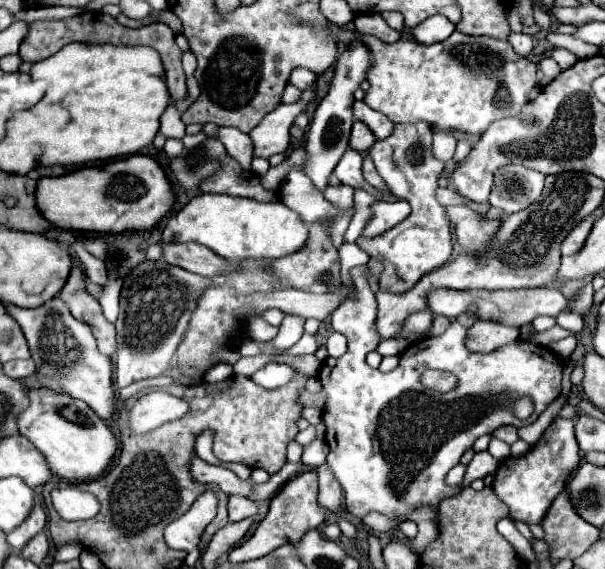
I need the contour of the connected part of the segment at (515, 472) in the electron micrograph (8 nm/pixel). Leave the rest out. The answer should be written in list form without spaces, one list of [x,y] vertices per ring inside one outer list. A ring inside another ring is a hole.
[[[559,417],[547,431],[547,443],[533,447],[523,457],[509,457],[499,463],[495,473],[493,491],[497,491],[499,499],[507,503],[511,517],[523,523],[541,523],[553,499],[565,489],[571,473],[579,467],[581,455],[575,439],[575,421]]]

